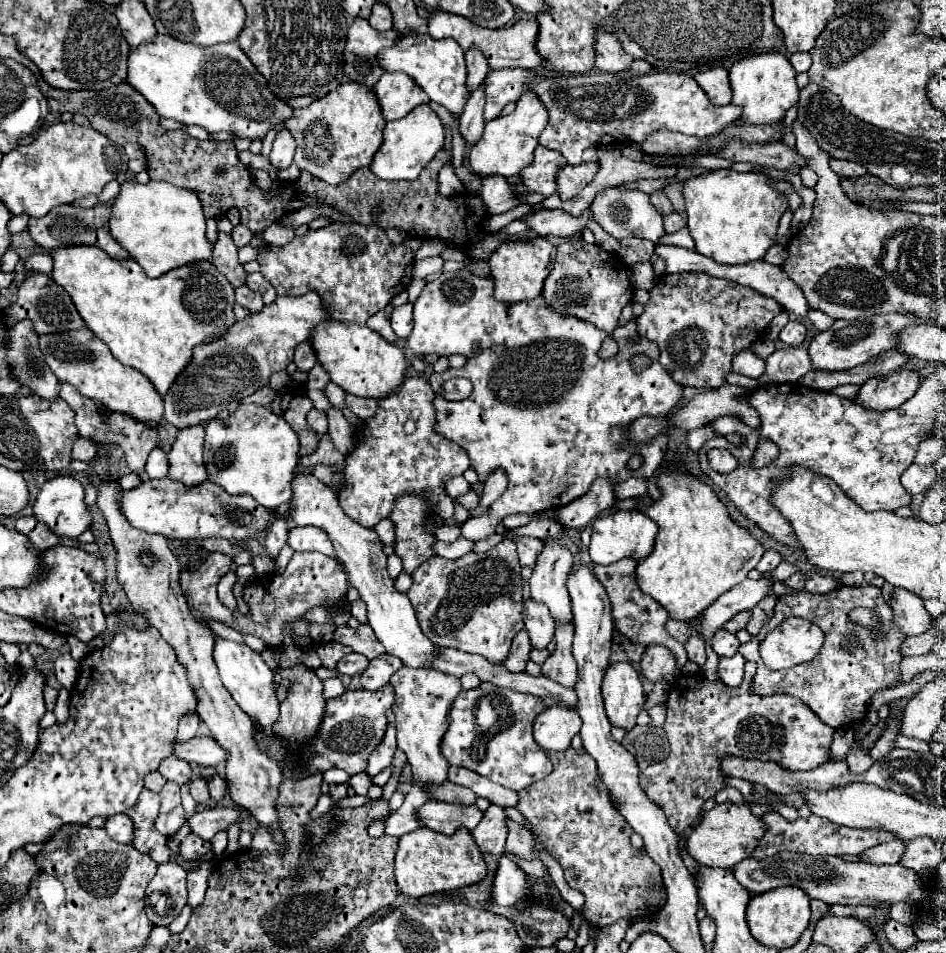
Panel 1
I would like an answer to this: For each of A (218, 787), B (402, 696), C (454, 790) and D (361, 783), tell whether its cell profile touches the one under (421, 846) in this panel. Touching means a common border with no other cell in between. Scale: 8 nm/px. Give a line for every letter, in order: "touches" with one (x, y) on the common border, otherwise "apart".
A: apart
B: touches (412, 831)
C: apart
D: apart

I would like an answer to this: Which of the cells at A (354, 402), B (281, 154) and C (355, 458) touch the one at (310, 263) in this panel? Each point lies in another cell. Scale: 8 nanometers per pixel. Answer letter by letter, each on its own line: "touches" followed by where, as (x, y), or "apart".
A: apart
B: apart
C: apart

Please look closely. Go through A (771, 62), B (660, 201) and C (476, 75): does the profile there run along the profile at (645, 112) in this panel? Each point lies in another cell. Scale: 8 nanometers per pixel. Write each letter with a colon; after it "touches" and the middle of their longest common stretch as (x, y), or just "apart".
A: touches (739, 108)
B: apart
C: touches (484, 77)

